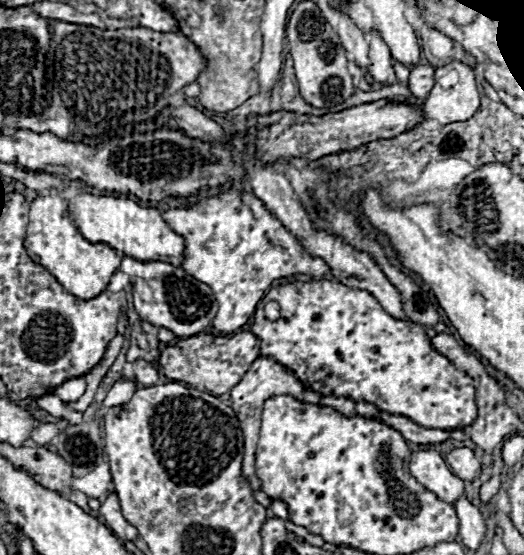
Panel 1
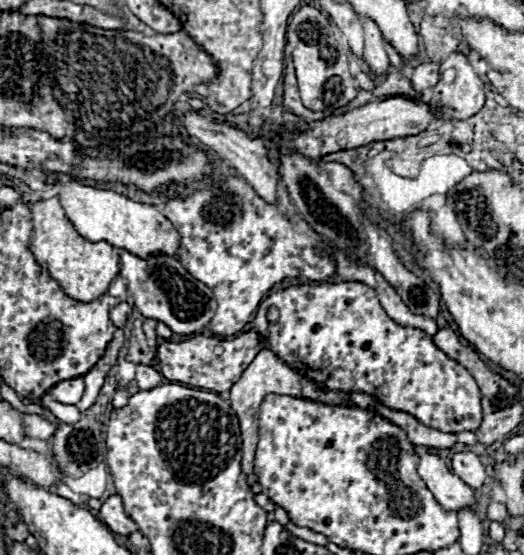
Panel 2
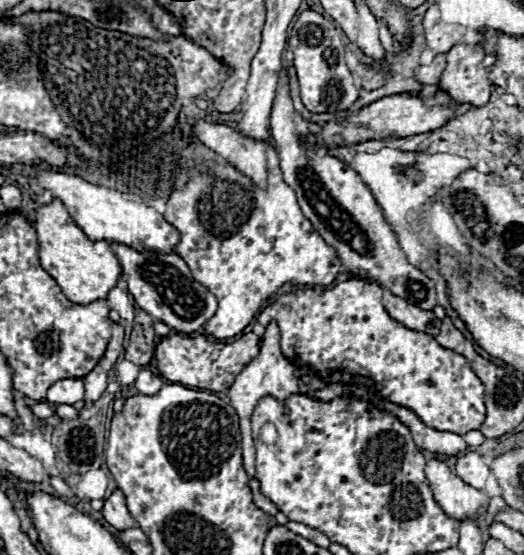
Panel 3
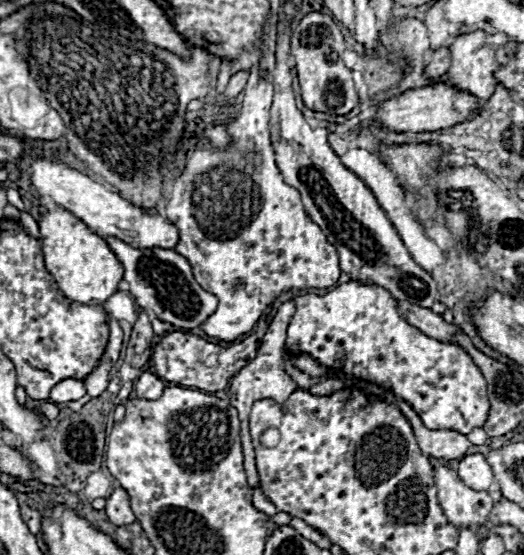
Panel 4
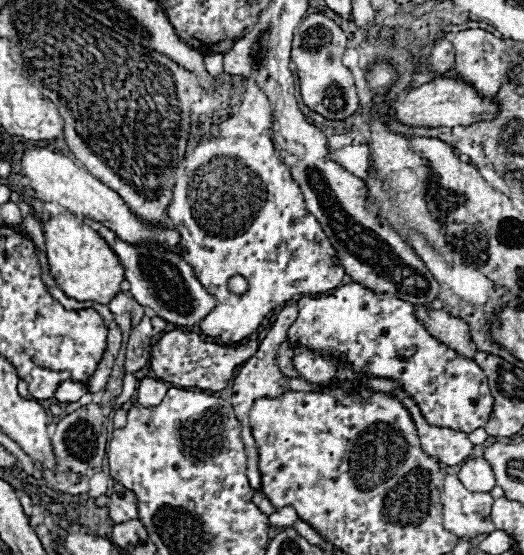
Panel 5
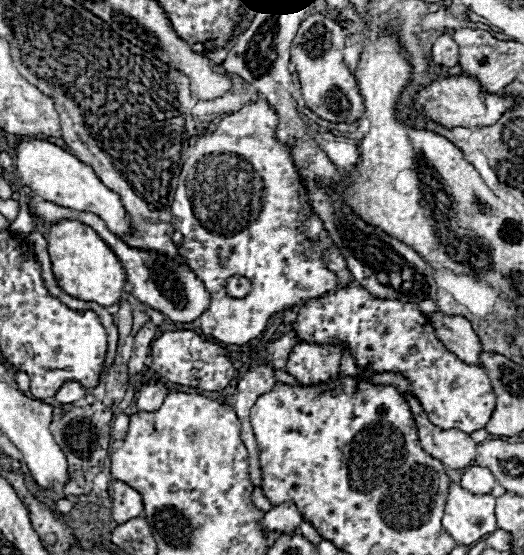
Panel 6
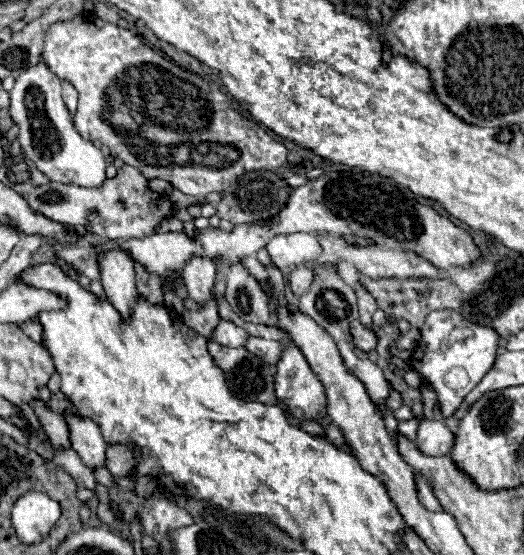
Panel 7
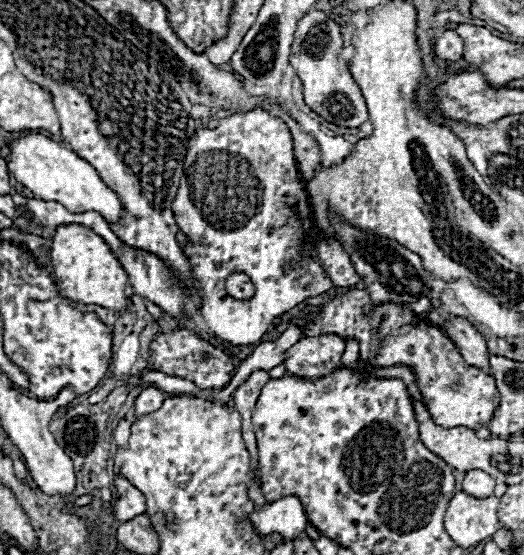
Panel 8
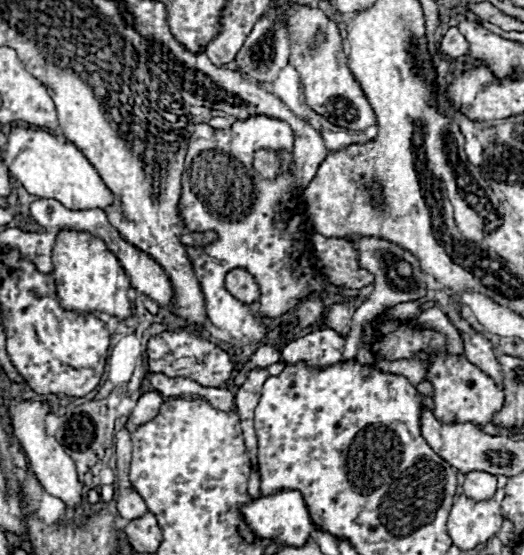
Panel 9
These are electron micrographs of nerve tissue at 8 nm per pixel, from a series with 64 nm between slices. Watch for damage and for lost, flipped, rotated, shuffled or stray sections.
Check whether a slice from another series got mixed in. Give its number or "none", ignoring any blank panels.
7

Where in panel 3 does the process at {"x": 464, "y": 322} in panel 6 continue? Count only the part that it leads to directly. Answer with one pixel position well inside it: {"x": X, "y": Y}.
{"x": 417, "y": 319}

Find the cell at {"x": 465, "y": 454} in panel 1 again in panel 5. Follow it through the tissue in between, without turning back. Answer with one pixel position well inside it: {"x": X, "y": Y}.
{"x": 477, "y": 475}

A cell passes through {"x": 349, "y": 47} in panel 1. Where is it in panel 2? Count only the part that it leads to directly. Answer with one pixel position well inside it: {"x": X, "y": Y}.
{"x": 348, "y": 22}

